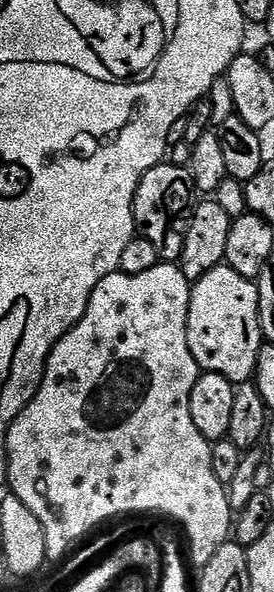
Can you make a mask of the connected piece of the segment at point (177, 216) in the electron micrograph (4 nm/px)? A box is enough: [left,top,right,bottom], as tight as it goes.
[134,162,196,261]

